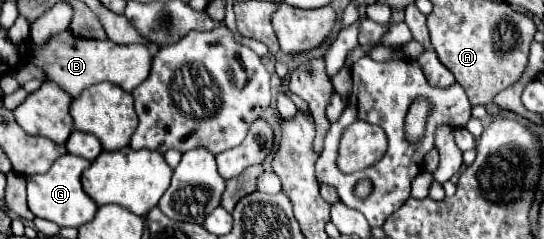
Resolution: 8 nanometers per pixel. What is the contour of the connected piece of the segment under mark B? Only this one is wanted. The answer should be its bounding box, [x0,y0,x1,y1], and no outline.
[30,30,154,98]

